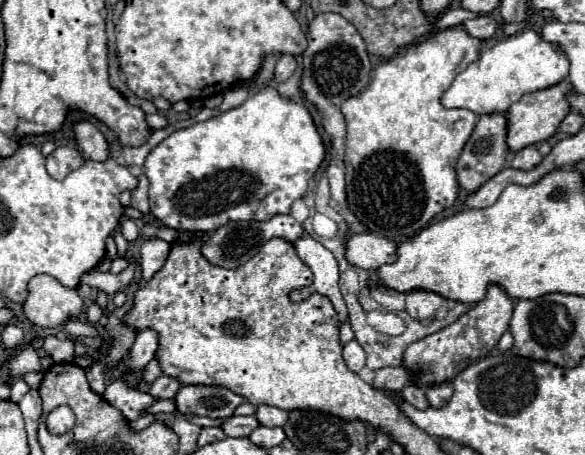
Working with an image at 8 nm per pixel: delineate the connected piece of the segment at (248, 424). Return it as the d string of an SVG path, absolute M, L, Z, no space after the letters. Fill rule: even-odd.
M230 416L222 424L222 430L226 432L226 436L232 436L232 438L248 438L252 430L256 430L258 426L260 422L256 416Z

